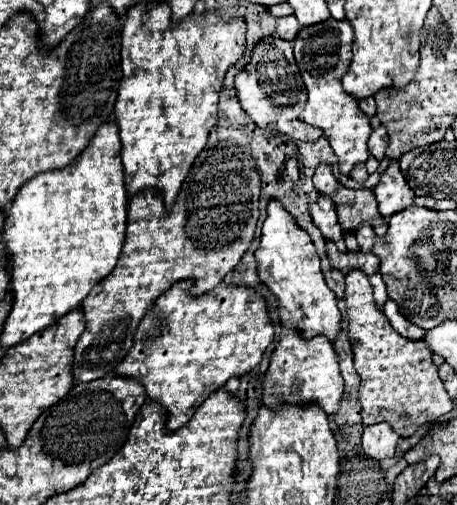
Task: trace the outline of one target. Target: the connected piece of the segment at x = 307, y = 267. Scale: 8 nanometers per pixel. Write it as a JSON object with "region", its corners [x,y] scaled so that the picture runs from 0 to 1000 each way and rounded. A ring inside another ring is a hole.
{"region":[[[606,398],[584,402],[584,434],[575,442],[567,493],[558,497],[562,545],[589,572],[589,580],[602,584],[611,632],[619,644],[654,651],[667,667],[711,663],[720,675],[733,675],[733,663],[746,651],[737,588],[707,552],[698,505],[681,469],[672,465],[672,457],[654,453],[654,446],[646,446],[646,434],[624,418],[628,414],[619,414],[619,406],[611,406]]]}

